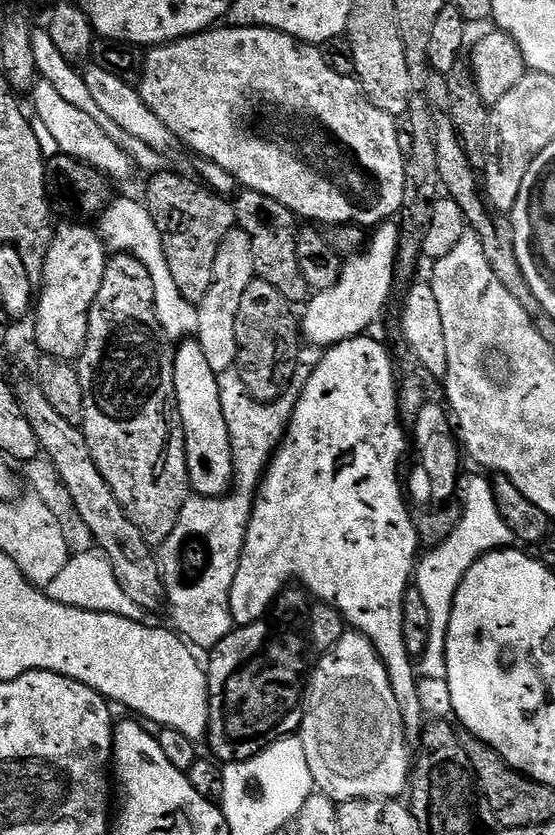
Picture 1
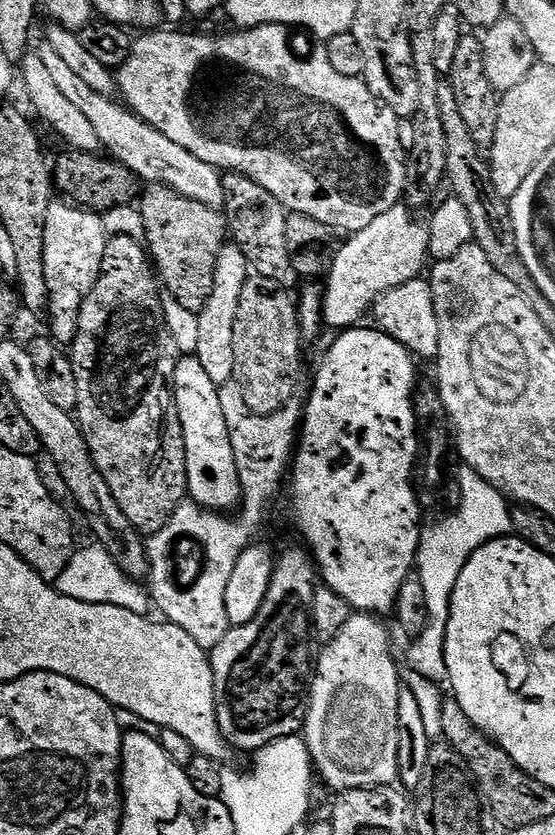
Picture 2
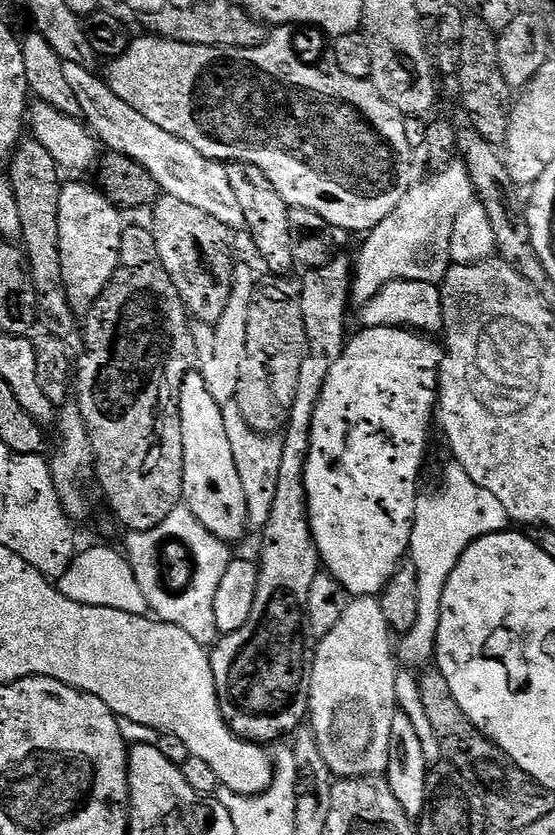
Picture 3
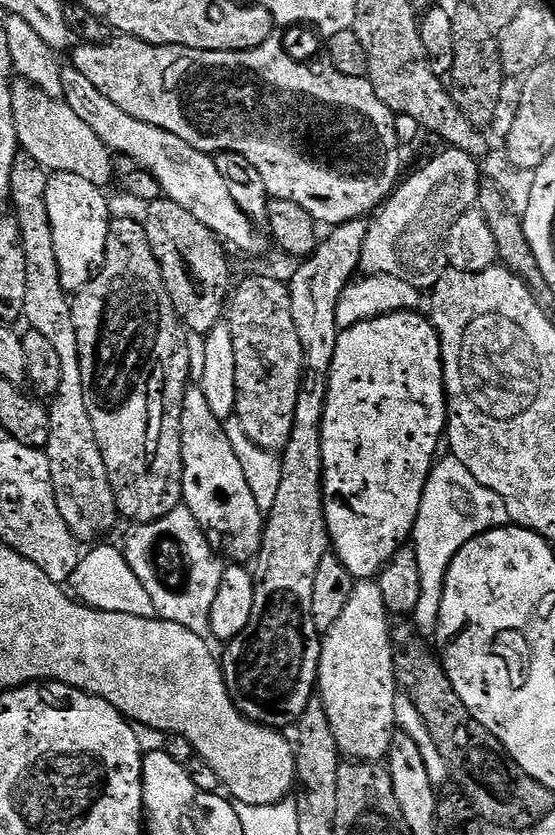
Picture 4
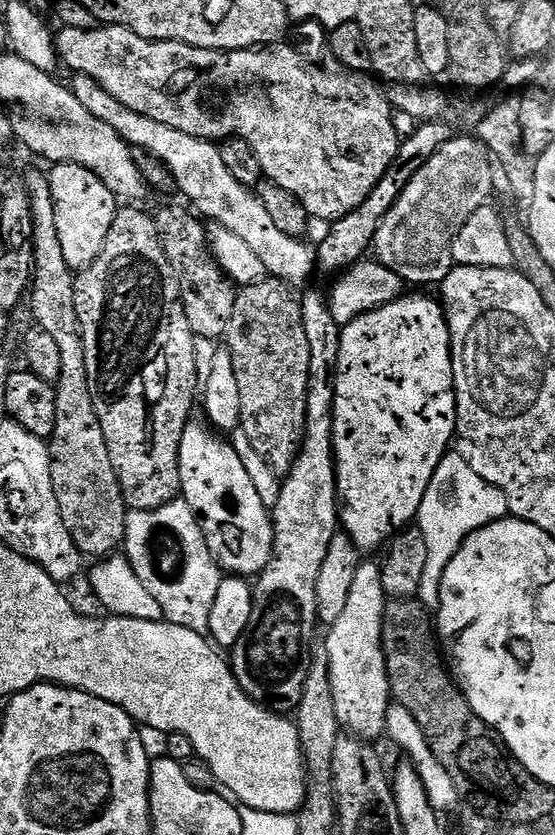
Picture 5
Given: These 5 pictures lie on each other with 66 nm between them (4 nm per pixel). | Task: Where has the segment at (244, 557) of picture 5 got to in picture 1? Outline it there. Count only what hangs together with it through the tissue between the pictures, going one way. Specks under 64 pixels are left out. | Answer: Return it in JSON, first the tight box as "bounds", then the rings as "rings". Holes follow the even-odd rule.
{"bounds":[174,338,234,497],"rings":[[[189,338],[175,349],[174,390],[185,436],[186,462],[191,491],[197,496],[221,497],[232,487],[234,469],[230,434],[222,418],[222,398],[218,394],[220,377],[210,370],[210,361],[202,354],[200,341]]]}

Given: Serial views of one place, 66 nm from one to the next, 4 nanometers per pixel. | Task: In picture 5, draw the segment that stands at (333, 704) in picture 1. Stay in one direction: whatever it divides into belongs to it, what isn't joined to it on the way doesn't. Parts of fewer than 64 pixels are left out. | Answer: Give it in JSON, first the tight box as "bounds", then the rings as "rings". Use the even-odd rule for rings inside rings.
{"bounds":[326,562,392,742],"rings":[[[361,562],[358,566],[358,574],[354,574],[354,586],[350,586],[350,598],[346,601],[342,615],[338,618],[338,622],[334,622],[327,629],[328,645],[326,645],[326,651],[328,669],[330,670],[330,686],[334,688],[334,710],[338,714],[338,722],[351,735],[369,742],[376,742],[379,736],[385,735],[386,714],[388,713],[388,705],[392,700],[386,658],[384,657],[384,643],[382,642],[385,603],[386,597],[380,577],[379,563]]]}

